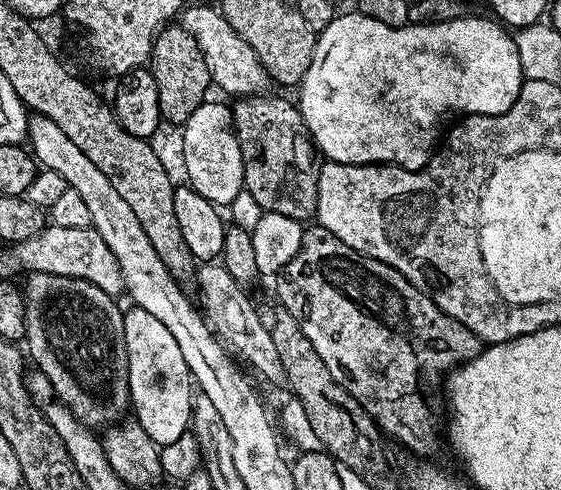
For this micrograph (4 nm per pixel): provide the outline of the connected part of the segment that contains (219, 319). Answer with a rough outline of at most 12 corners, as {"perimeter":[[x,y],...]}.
{"perimeter":[[226,267],[198,272],[211,329],[270,383],[286,383],[269,325]]}

